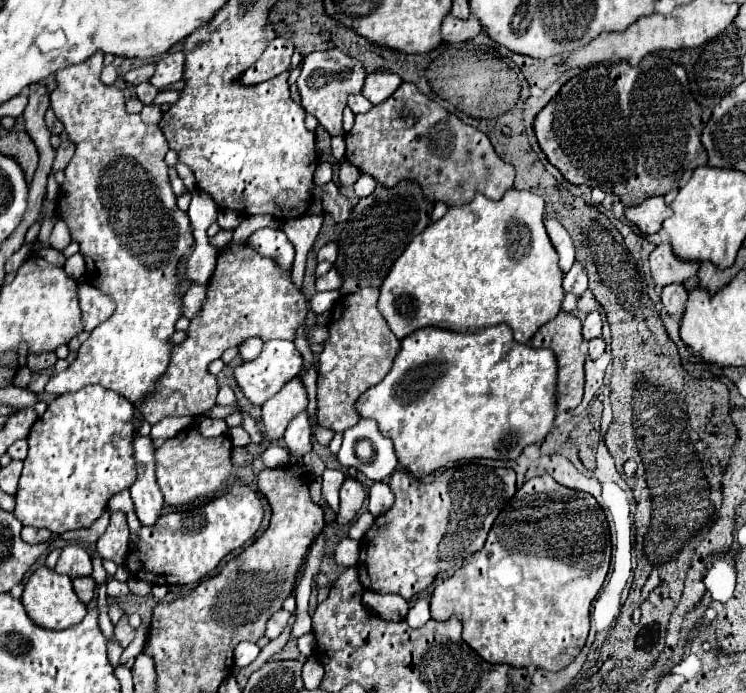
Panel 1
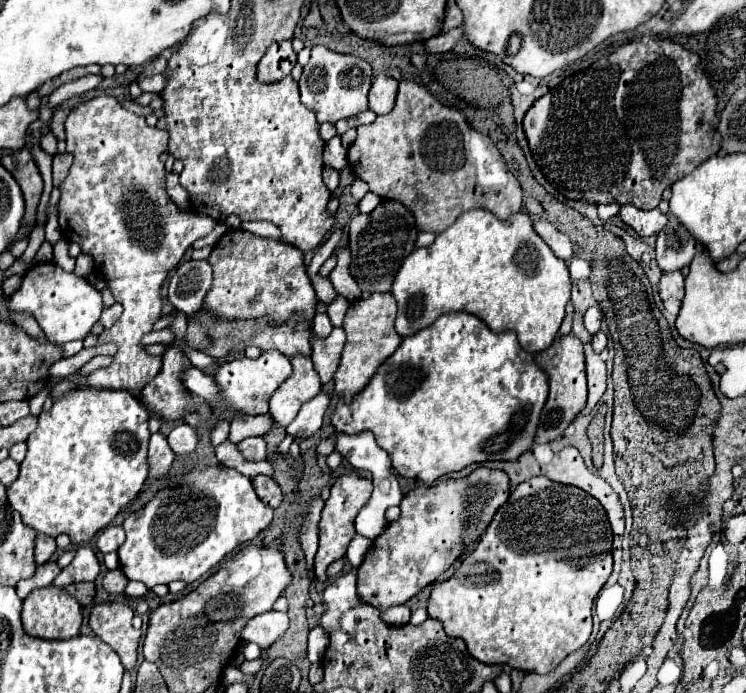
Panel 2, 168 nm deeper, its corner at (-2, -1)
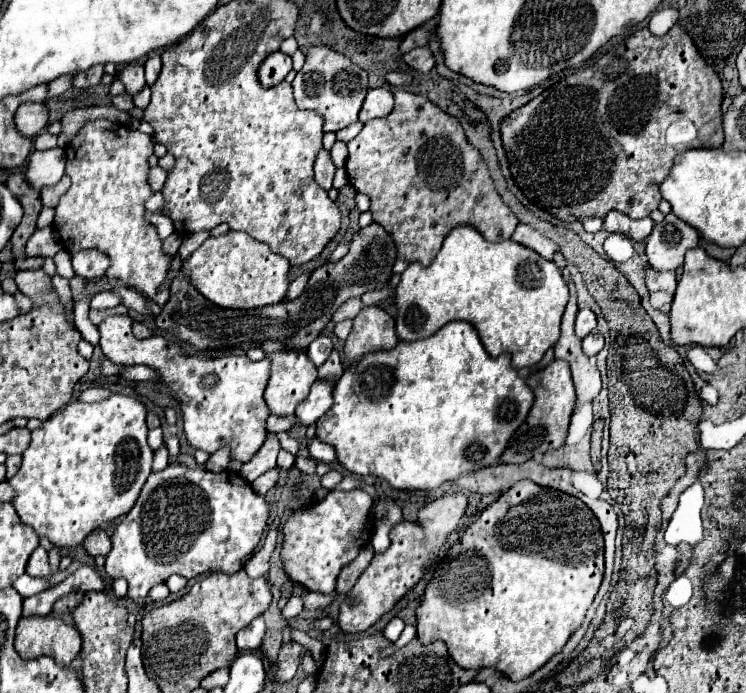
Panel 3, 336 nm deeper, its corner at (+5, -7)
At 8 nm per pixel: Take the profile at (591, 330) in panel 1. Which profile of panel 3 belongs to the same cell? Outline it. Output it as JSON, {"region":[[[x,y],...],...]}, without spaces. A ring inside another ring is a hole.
{"region":[[[590,308],[580,310],[578,316],[576,316],[576,336],[584,338],[584,336],[588,336],[594,330],[596,330],[596,316],[594,316],[594,312]]]}

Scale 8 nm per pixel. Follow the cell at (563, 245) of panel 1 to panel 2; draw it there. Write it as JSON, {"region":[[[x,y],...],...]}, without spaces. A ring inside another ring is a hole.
{"region":[[[539,220],[539,222],[533,222],[533,228],[543,238],[543,242],[553,250],[553,254],[557,254],[561,260],[569,260],[573,256],[571,240],[563,232],[559,232],[551,222]]]}

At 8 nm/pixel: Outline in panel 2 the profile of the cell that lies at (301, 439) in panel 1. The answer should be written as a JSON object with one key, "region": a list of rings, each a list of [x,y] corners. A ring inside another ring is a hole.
{"region":[[[321,392],[317,394],[317,398],[311,398],[309,402],[305,402],[297,414],[297,418],[287,426],[287,434],[293,438],[309,438],[313,436],[323,422],[323,414],[327,410],[331,402],[331,394]]]}

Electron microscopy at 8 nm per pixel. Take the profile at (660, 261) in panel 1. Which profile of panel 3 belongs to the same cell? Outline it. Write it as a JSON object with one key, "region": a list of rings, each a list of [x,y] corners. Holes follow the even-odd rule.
{"region":[[[670,212],[648,236],[646,256],[654,270],[676,270],[684,264],[684,254],[698,242],[698,232]]]}

